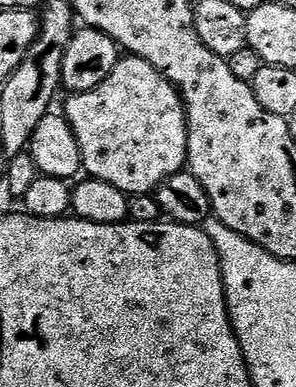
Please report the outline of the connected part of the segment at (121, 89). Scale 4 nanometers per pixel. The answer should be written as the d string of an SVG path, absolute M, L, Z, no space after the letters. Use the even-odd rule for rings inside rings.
M130 54L124 55L120 59L119 65L113 70L113 74L109 74L109 78L105 78L105 82L101 82L101 86L88 92L68 95L66 98L68 100L65 115L73 134L77 138L77 146L81 146L83 172L90 179L109 182L109 186L117 186L117 190L126 192L128 196L145 196L154 193L155 189L161 186L161 182L165 182L173 174L184 171L187 162L187 112L183 109L183 100L176 88L156 68L149 66L149 62Z

